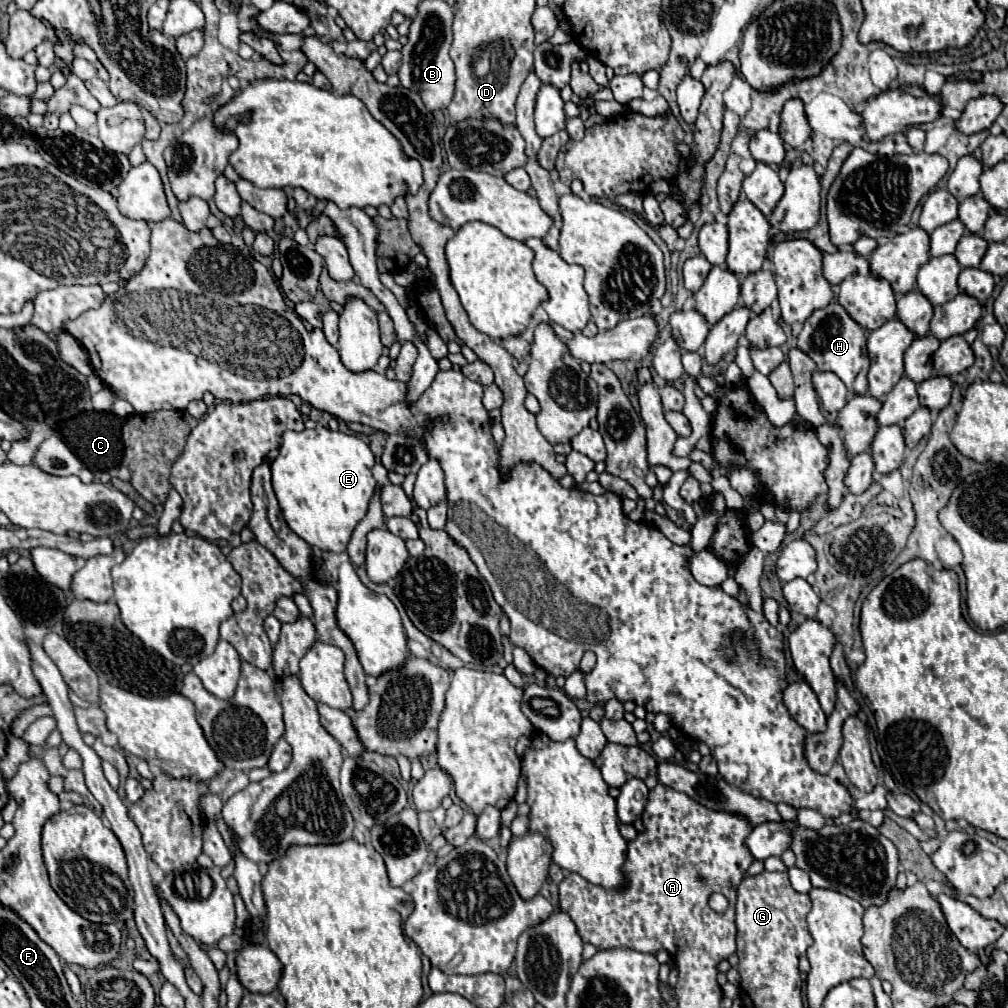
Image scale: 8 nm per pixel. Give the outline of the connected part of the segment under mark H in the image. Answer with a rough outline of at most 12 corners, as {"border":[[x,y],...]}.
{"border":[[832,302],[796,348],[850,394],[868,392],[866,332]]}

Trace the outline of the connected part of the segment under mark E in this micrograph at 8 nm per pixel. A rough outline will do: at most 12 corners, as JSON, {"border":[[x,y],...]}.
{"border":[[284,432],[270,472],[290,530],[344,552],[376,490],[372,450]]}

